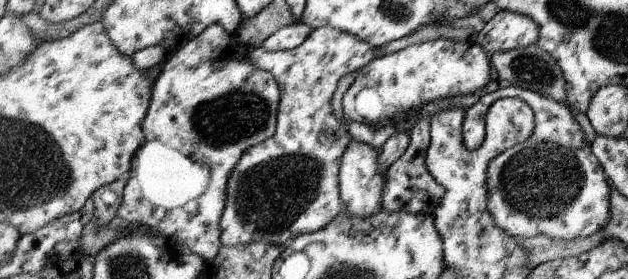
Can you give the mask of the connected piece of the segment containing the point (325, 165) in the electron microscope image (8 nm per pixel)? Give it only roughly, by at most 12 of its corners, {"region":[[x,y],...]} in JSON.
{"region":[[325,26],[250,50],[276,133],[227,179],[223,246],[283,248],[345,212],[337,81],[378,49]]}

